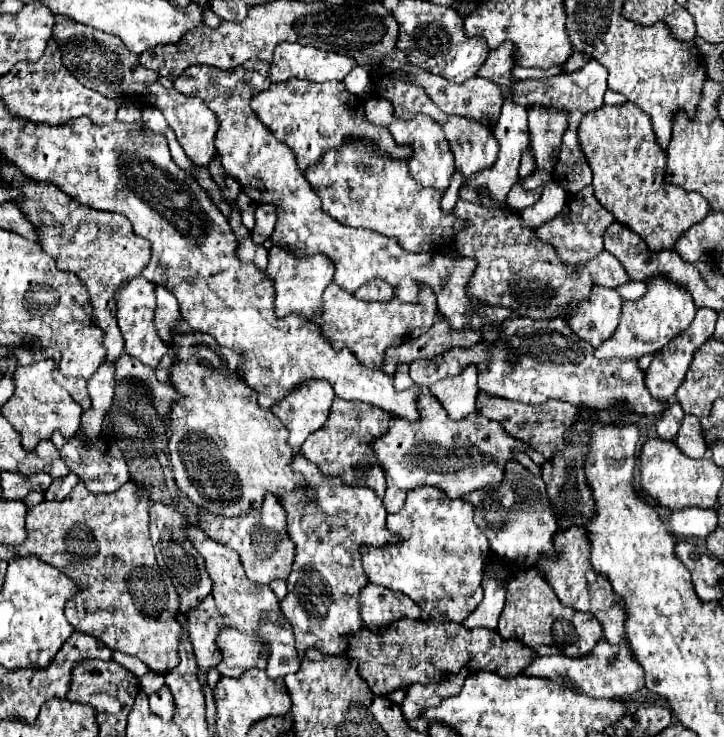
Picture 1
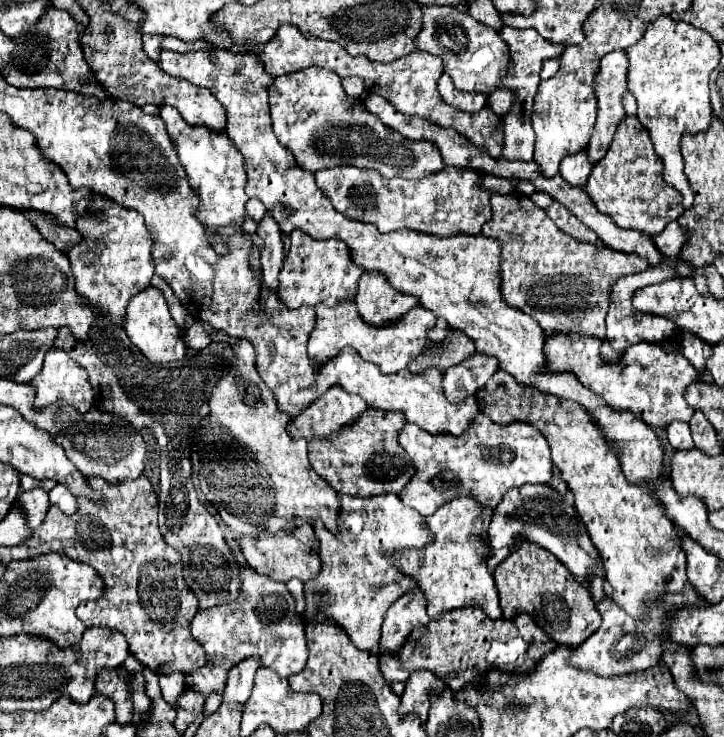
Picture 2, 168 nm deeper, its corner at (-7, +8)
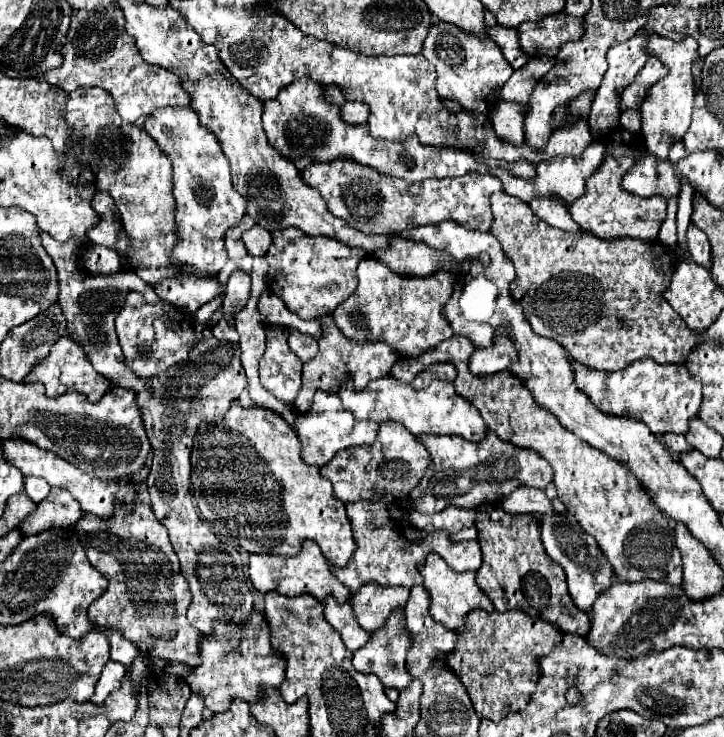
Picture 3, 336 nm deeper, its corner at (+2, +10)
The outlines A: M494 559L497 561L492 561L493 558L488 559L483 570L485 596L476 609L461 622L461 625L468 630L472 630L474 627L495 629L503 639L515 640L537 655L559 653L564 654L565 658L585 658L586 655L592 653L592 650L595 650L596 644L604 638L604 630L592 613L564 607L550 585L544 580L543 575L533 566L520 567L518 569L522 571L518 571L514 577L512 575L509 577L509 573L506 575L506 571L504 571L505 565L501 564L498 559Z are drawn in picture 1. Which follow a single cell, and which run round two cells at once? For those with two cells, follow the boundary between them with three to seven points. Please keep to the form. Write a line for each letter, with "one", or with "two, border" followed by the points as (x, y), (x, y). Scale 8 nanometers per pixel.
A: two, border (508, 576), (504, 584), (505, 598), (496, 625), (497, 629)

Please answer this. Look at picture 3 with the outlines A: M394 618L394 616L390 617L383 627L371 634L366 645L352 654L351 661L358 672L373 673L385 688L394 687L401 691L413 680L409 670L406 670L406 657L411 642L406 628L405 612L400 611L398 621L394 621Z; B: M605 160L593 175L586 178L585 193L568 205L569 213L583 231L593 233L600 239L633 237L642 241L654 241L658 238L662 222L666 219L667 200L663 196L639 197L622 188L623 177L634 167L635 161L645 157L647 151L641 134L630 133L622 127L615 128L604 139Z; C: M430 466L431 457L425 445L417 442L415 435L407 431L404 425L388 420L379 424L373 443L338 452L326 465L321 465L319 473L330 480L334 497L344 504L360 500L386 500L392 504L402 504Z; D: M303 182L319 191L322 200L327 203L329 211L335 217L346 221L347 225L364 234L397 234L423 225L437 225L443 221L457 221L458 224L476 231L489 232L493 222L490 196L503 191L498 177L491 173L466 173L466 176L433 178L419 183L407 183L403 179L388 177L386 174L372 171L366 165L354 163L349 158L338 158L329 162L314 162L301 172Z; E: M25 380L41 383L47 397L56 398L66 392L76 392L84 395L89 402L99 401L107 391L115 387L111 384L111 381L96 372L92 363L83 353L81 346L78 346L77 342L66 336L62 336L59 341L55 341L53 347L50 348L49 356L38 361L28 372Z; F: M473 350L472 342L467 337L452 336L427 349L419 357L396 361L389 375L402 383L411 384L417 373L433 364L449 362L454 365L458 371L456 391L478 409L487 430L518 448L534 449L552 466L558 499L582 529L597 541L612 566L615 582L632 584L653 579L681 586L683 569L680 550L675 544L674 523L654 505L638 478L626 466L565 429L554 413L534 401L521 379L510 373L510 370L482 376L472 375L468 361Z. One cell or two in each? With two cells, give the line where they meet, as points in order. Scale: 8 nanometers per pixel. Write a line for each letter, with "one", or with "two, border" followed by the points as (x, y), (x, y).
A: one
B: one
C: one
D: one
E: one
F: one

